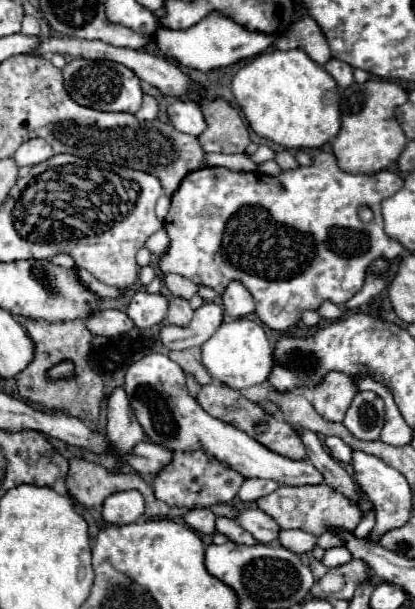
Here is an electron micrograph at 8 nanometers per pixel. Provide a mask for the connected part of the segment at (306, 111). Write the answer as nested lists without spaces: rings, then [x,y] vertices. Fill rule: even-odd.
[[[302,49],[256,55],[234,75],[232,93],[254,133],[286,149],[320,149],[340,131],[338,85]]]

